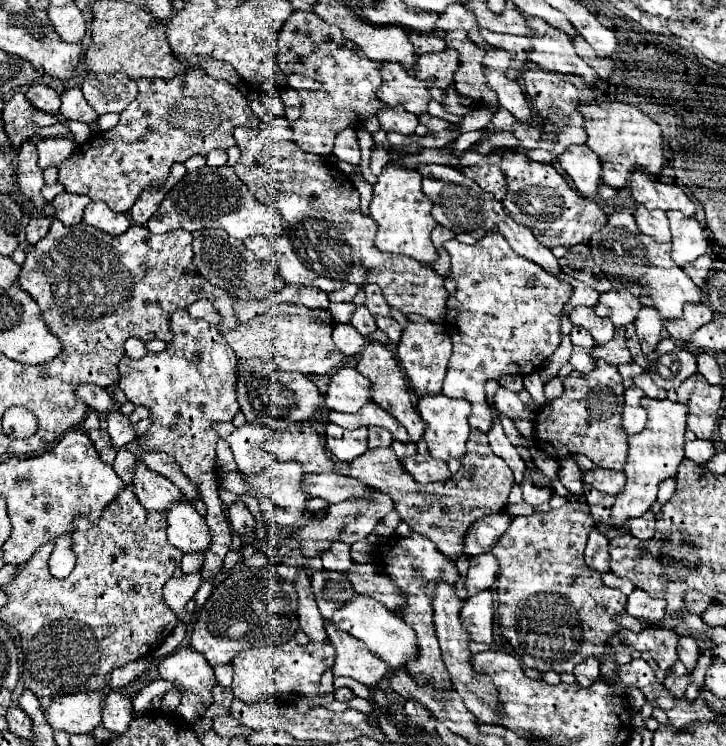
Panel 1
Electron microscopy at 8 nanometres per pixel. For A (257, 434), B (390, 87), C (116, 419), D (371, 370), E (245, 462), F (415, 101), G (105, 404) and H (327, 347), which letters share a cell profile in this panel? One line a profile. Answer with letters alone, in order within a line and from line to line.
A E
B F
C
D
G
H

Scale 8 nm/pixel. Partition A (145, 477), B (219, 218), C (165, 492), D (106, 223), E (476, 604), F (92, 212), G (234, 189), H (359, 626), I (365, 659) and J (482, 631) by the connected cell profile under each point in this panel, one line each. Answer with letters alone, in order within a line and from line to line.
A C
B G
D F
E J
H
I

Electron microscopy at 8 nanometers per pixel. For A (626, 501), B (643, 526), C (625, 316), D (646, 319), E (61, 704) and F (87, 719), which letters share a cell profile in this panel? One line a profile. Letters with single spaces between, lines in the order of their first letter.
A
B
C
D
E F

